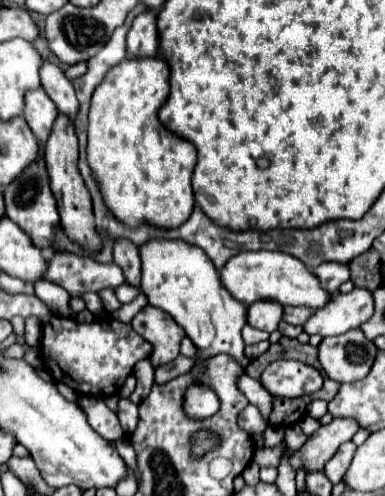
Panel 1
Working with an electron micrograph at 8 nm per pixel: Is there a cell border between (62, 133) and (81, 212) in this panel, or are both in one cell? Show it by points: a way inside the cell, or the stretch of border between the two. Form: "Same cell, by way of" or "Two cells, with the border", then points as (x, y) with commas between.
Same cell, by way of (62, 177), (69, 191), (70, 213)

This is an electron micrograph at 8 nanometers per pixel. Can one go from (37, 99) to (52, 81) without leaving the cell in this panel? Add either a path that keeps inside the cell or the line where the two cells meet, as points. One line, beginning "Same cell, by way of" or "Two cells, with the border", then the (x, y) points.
Two cells, with the border (42, 87), (47, 96), (55, 103), (60, 115)

